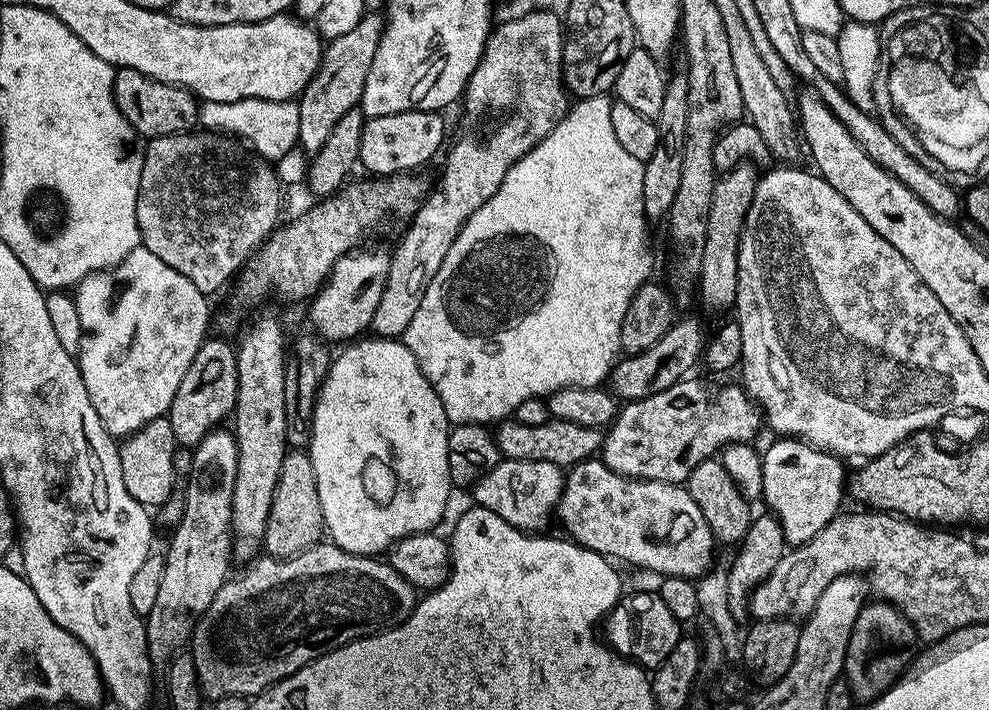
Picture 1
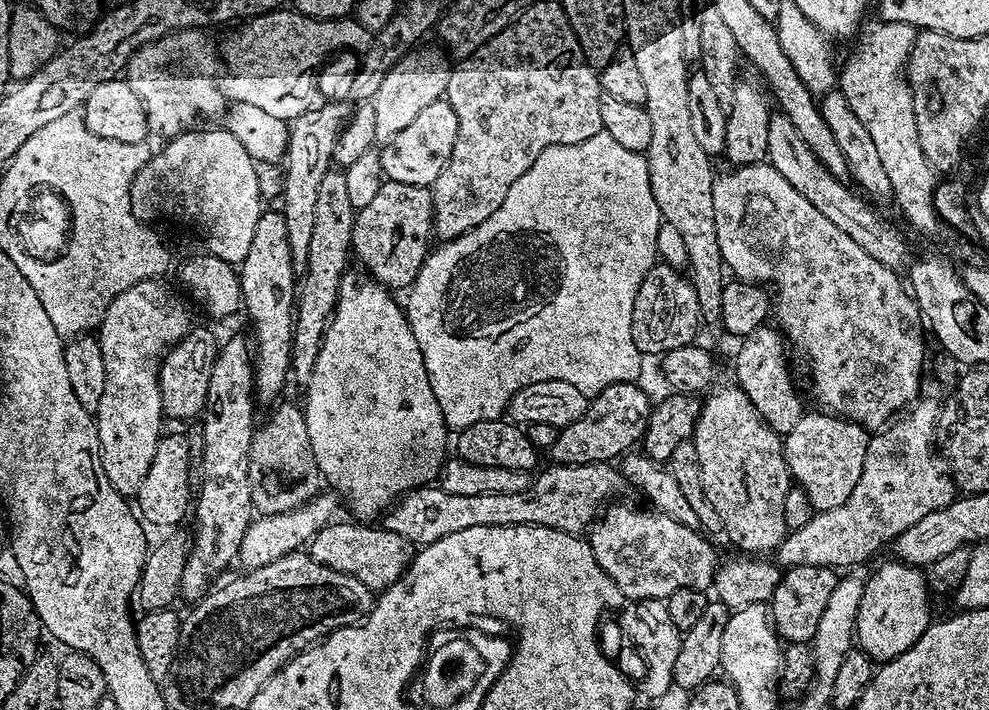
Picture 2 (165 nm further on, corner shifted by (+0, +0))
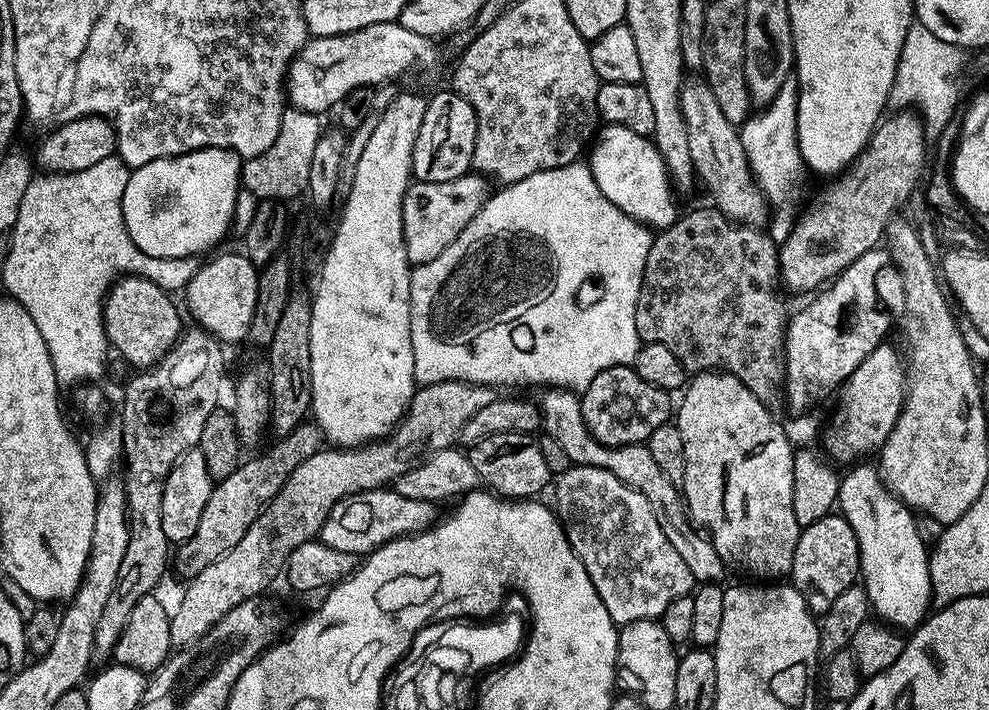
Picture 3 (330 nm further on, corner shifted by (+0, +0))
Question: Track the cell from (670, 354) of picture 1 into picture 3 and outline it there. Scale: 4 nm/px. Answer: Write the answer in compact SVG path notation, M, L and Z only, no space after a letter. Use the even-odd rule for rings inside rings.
M912 110L893 113L881 119L860 155L829 183L833 184L817 198L816 205L801 214L784 244L782 240L778 251L780 279L785 289L811 293L835 280L846 266L885 239L889 221L911 198L912 191L919 184L921 187L930 156L929 145L924 145L923 119Z

